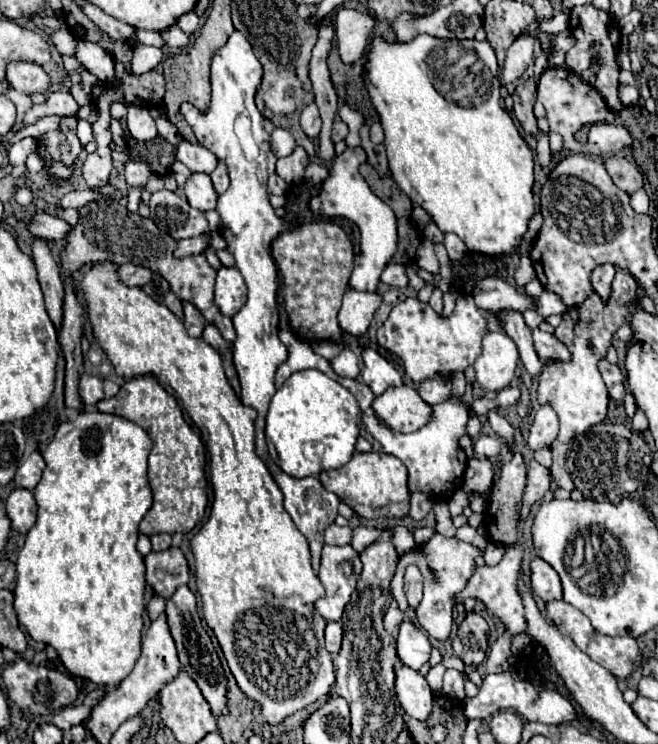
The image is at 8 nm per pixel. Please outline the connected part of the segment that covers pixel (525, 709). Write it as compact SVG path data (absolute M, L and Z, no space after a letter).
M510 672L486 674L484 684L480 686L478 694L474 698L464 698L466 720L484 720L484 718L492 716L494 712L498 712L500 708L512 708L518 714L522 714L526 720L538 720L544 724L568 724L572 720L578 720L578 712L574 710L570 700L560 696L556 690L544 690L544 692L536 694L534 686L528 680L520 682Z

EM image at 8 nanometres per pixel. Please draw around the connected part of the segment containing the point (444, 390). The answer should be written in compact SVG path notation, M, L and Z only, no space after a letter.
M438 376L438 378L434 378L434 380L426 380L426 382L422 382L422 386L418 388L420 396L422 396L430 406L440 404L440 402L446 402L446 400L450 398L450 390L452 390L450 380L448 380L448 378L442 378L442 376Z

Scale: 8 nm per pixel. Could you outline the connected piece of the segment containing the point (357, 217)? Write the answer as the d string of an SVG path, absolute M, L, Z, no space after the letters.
M348 148L344 154L336 156L332 160L332 174L324 182L322 192L318 198L310 200L310 208L316 214L322 216L342 216L354 222L360 228L360 254L356 256L356 266L352 272L352 278L348 282L350 288L360 292L376 292L380 284L382 268L390 262L390 258L396 252L398 246L398 234L396 234L396 216L394 210L382 202L368 186L368 182L360 174L360 164L366 160L366 154L362 148Z

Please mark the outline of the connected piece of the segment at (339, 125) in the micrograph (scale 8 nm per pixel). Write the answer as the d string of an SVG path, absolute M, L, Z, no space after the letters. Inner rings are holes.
M336 116L336 118L334 118L334 128L332 128L332 142L336 144L336 142L344 140L346 136L348 136L348 126Z

